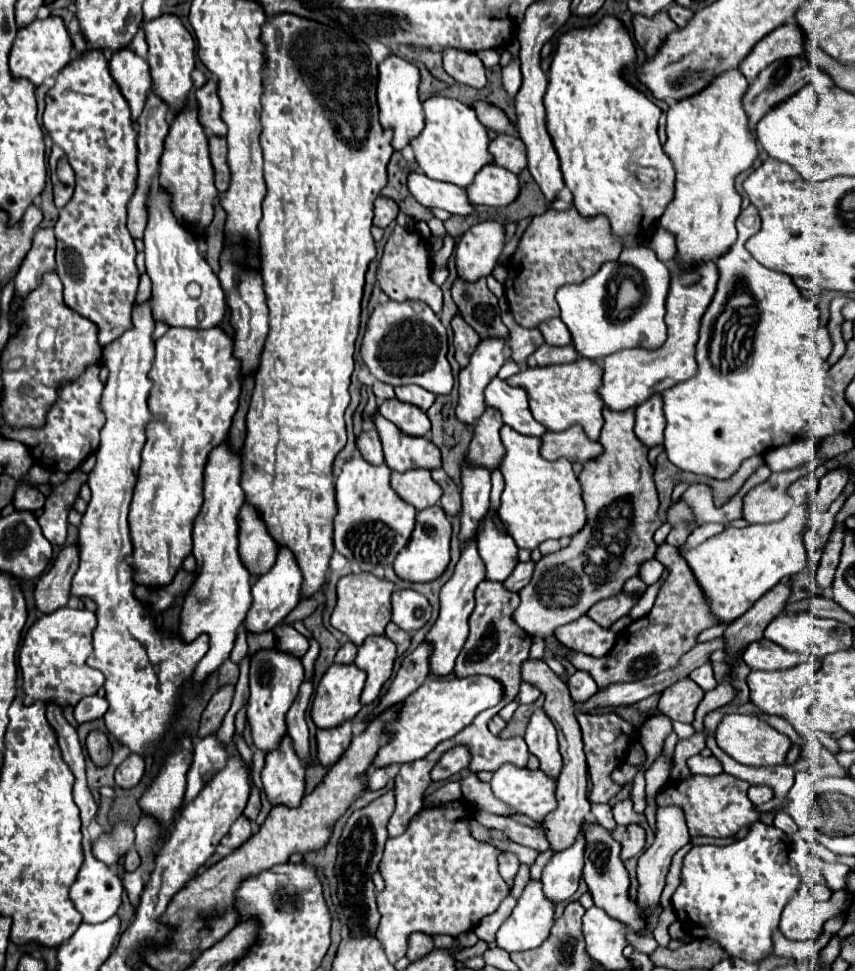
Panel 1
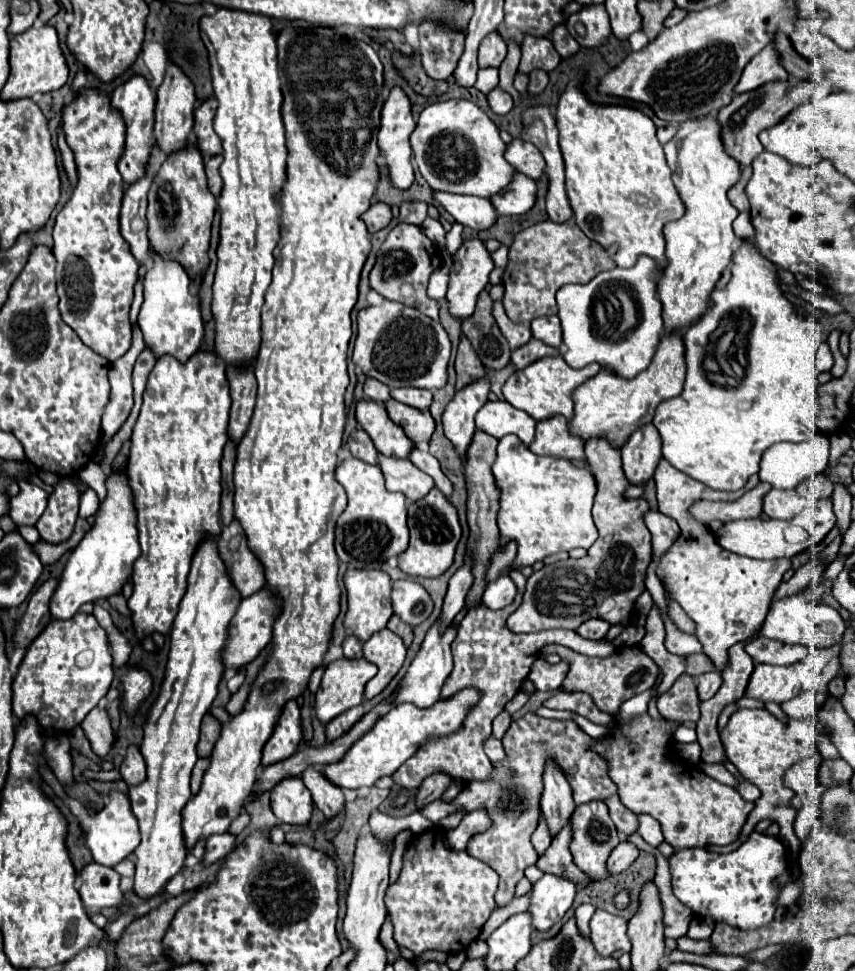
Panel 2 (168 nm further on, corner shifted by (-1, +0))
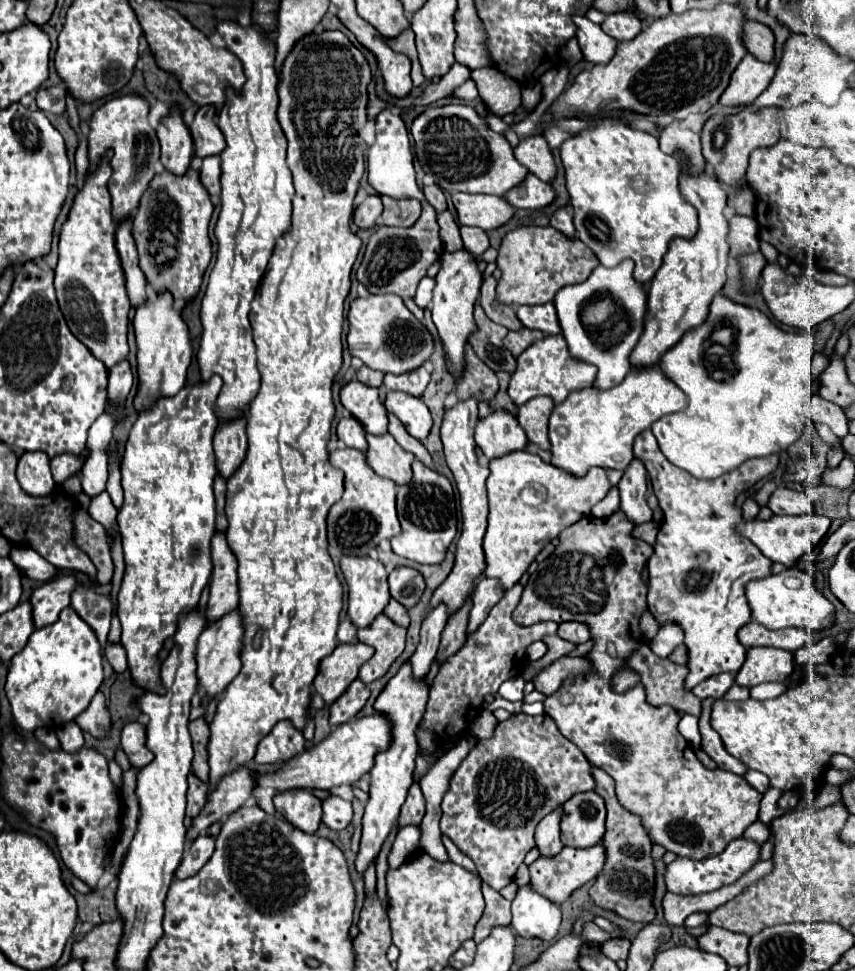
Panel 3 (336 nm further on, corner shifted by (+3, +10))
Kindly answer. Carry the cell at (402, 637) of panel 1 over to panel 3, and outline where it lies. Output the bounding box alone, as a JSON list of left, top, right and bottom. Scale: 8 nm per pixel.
[384,600,410,626]

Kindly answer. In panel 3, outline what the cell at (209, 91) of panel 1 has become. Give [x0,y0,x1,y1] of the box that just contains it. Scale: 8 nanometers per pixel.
[190,106,224,158]

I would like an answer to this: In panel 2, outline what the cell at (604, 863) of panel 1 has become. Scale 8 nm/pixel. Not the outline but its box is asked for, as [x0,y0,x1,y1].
[572,800,620,880]

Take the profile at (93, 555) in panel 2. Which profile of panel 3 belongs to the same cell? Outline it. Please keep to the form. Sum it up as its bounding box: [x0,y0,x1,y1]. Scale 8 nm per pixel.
[30,574,76,628]

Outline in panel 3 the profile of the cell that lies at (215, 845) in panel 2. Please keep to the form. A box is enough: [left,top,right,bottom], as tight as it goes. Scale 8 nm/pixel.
[174,834,214,880]

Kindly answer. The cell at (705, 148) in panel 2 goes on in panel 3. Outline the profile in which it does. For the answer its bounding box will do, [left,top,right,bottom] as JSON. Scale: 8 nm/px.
[632,170,728,368]

